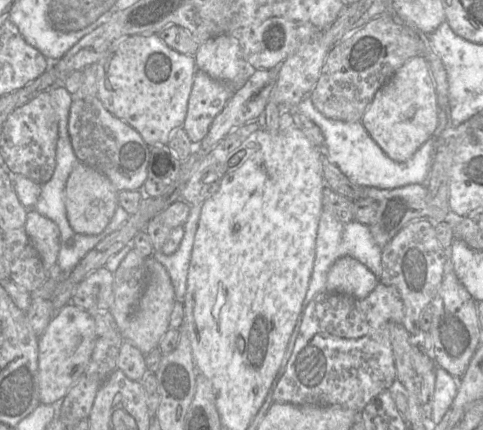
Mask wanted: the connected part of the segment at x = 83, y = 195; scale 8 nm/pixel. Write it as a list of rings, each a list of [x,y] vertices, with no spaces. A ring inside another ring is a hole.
[[[77,162],[65,186],[65,207],[70,227],[82,235],[98,235],[111,221],[118,206],[118,191],[98,170]]]

